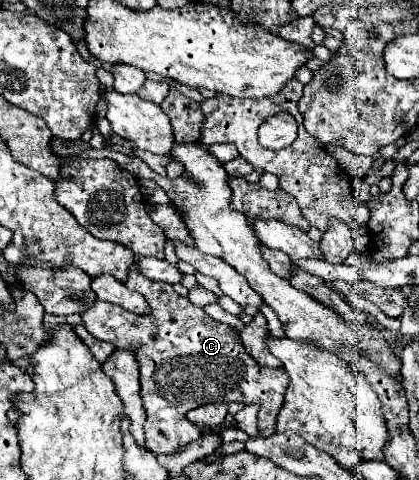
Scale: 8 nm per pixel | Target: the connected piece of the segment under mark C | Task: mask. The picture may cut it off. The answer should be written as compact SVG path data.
M134 266L134 270L130 270L130 286L150 302L152 312L148 316L136 316L124 312L120 306L96 300L94 306L82 314L82 324L98 340L108 340L116 348L136 350L142 386L140 396L146 408L144 446L154 454L166 456L184 452L188 444L200 438L198 428L186 414L192 408L214 402L260 404L258 430L260 436L270 436L286 396L288 374L284 370L260 368L246 354L240 338L234 338L228 324L210 318L188 298L176 294L170 284L144 278Z

